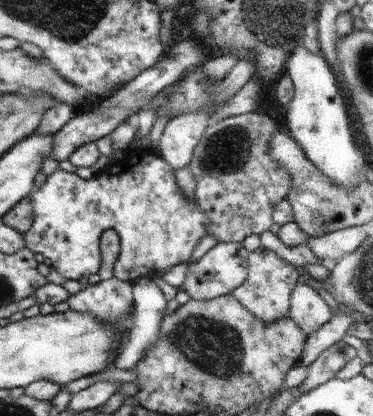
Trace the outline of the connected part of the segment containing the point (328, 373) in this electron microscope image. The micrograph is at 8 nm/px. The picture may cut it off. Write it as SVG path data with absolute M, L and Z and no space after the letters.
M343 340L333 344L328 350L321 352L317 360L309 366L307 378L298 386L299 391L307 393L334 379L335 375L354 358L356 350Z

